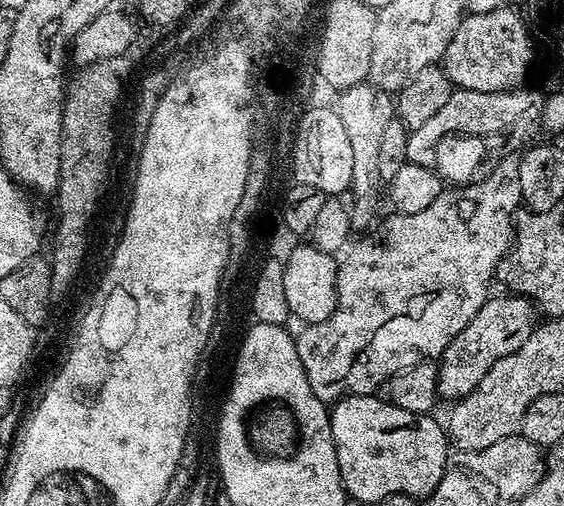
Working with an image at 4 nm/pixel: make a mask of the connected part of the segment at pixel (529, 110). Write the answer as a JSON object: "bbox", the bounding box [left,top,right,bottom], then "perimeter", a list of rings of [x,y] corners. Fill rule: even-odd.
{"bbox":[407,87,545,166],"perimeter":[[[522,87],[518,90],[508,90],[506,92],[478,92],[469,89],[453,90],[450,99],[443,108],[431,119],[409,132],[407,141],[407,159],[409,164],[433,166],[435,151],[440,141],[448,135],[468,135],[469,137],[494,137],[494,129],[500,132],[505,125],[512,125],[518,121],[528,121],[528,119],[543,120],[545,94],[541,94],[536,89]]]}

